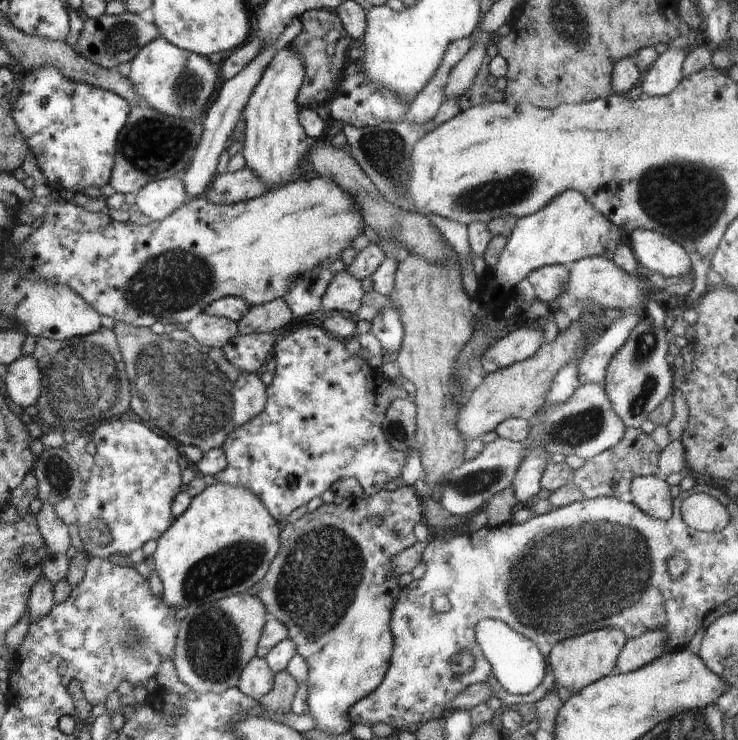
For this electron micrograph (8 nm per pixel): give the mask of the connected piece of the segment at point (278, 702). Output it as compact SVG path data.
M282 671L274 675L272 691L259 701L260 706L266 708L268 712L278 712L278 714L291 712L296 688L298 688L296 680L287 671Z

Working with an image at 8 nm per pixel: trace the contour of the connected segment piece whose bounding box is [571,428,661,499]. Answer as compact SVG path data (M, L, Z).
M626 428L618 445L585 459L584 464L575 470L571 484L582 492L583 499L597 497L620 499L622 494L629 492L631 481L636 476L650 476L658 473L657 463L660 452L660 448L654 444L650 434L644 434L641 429Z

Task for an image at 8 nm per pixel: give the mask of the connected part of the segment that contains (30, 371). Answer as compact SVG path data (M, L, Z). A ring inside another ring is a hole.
M32 355L22 356L8 366L6 378L2 381L9 400L22 410L39 403L42 388L39 364Z

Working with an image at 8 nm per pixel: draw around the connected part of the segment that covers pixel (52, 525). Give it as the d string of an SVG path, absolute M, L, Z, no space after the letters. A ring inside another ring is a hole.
M43 504L42 509L36 515L36 521L49 551L56 556L66 555L67 550L72 546L72 536L68 530L69 526L60 521L53 506Z

